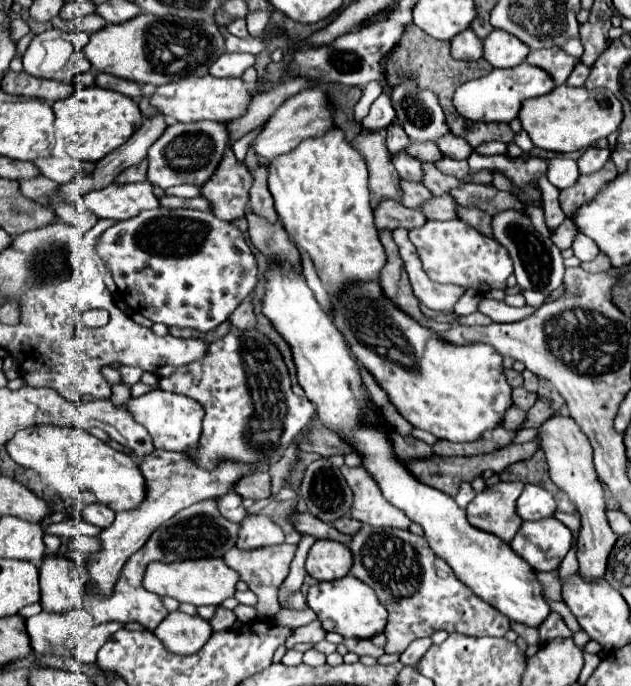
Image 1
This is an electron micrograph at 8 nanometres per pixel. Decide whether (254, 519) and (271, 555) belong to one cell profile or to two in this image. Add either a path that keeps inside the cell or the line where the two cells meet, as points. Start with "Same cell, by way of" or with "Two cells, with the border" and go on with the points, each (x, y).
Two cells, with the border (236, 545), (242, 549), (253, 549), (262, 548), (268, 545), (282, 544), (285, 542)

